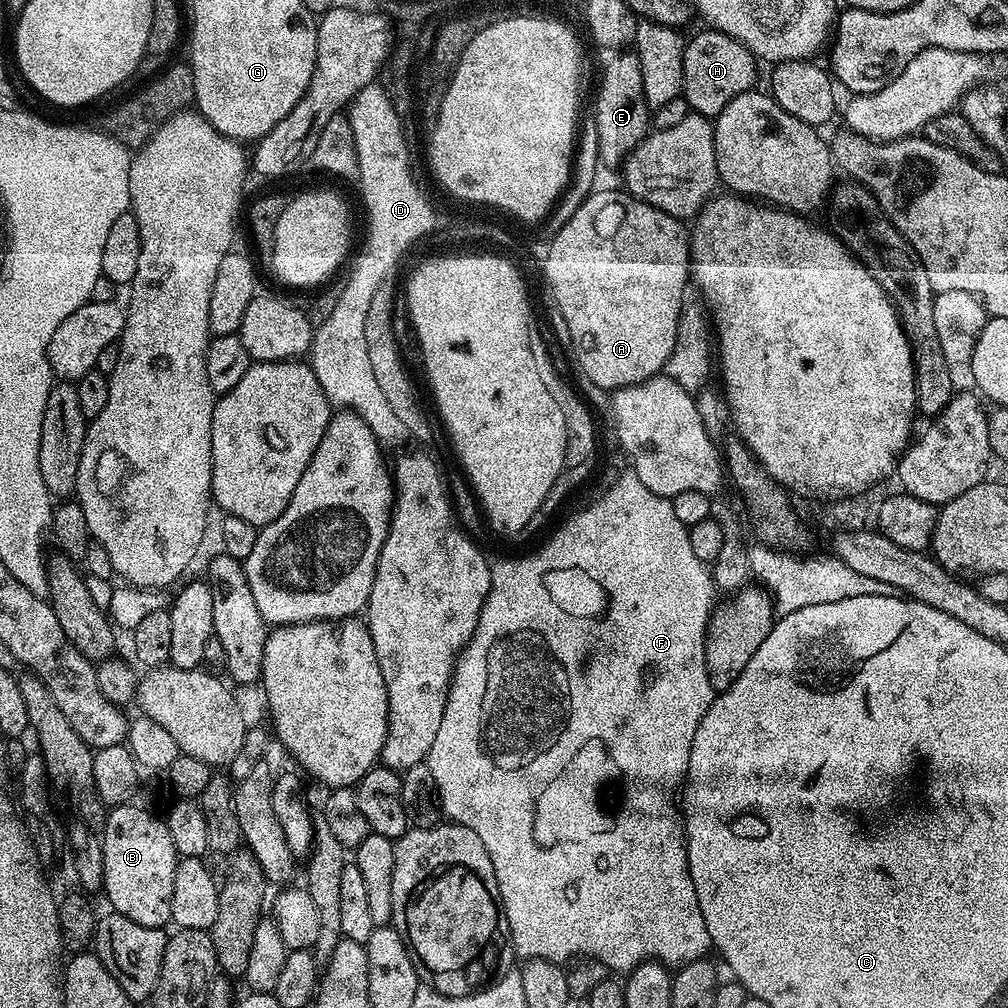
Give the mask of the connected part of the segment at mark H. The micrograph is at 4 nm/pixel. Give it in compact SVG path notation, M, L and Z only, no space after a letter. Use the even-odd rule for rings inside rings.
M703 30L684 46L682 82L684 100L695 115L714 118L738 94L753 91L756 80L757 57L751 50L730 38L725 32Z

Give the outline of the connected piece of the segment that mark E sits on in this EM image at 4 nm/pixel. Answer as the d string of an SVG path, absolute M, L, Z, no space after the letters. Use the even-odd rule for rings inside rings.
M612 50L607 56L592 115L597 123L601 161L606 164L608 162L620 164L648 134L650 109L645 102L641 64L635 51Z

